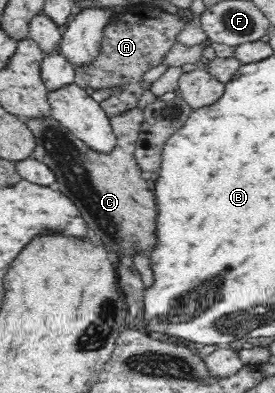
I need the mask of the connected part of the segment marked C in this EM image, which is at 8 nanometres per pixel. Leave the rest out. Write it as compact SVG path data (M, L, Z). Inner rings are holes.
M139 108L110 119L113 132L117 136L117 147L113 149L113 153L103 155L90 150L85 143L65 129L61 122L52 117L25 119L37 142L33 157L55 172L55 189L69 195L69 199L77 203L83 219L89 223L89 229L93 231L91 241L95 245L101 243L109 253L113 253L119 259L151 255L159 243L159 209L156 195L149 189L146 174L139 167L134 154L143 122L144 110Z

